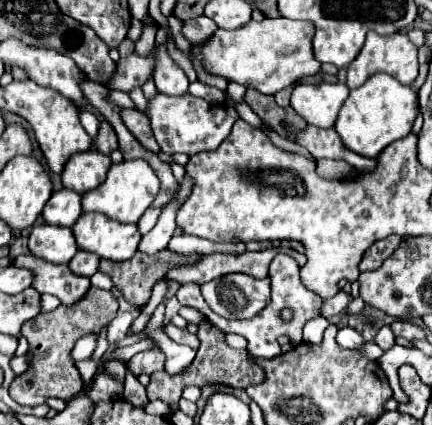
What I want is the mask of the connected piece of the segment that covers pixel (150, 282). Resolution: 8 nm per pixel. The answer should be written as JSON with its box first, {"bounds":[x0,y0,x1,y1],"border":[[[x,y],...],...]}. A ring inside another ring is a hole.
{"bounds":[100,248,200,306],"border":[[[168,248],[148,256],[136,252],[126,262],[112,262],[100,260],[100,272],[112,276],[114,286],[124,294],[124,298],[134,306],[144,306],[150,300],[154,284],[166,276],[172,266],[178,264],[192,264],[200,260],[200,256],[178,256],[172,254]]]}

